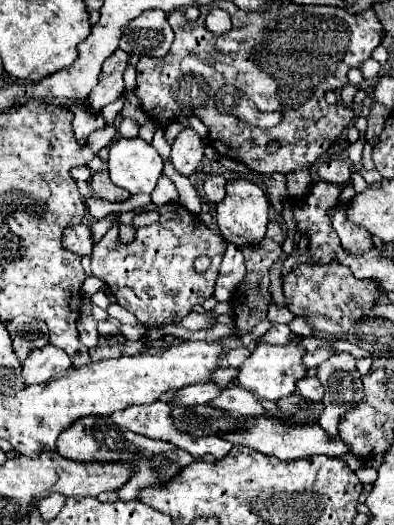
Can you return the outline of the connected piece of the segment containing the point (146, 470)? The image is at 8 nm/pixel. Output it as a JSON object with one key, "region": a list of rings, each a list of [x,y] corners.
{"region":[[[94,414],[78,418],[78,422],[72,422],[66,430],[62,430],[56,442],[56,450],[64,458],[78,462],[116,462],[116,460],[134,462],[134,476],[120,490],[116,490],[120,500],[136,500],[138,492],[144,486],[160,486],[168,482],[172,476],[176,476],[184,466],[194,462],[194,456],[186,454],[186,450],[174,450],[170,442],[150,440],[122,426],[114,426],[114,422],[110,422],[110,416],[94,416]]]}

